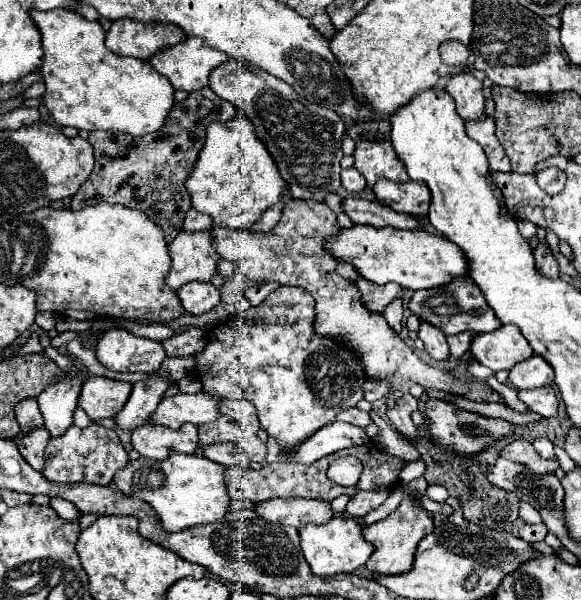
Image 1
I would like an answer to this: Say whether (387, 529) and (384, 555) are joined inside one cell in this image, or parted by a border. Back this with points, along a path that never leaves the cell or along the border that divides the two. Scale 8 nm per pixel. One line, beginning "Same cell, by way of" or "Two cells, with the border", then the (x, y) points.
Same cell, by way of (387, 542)

